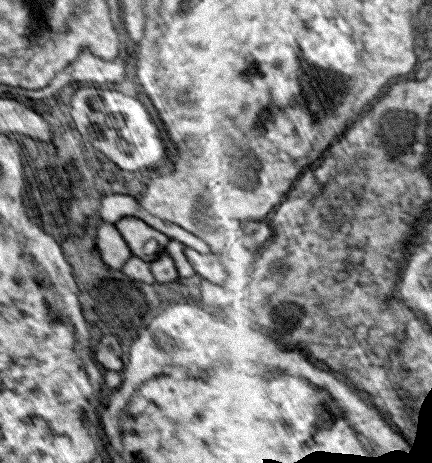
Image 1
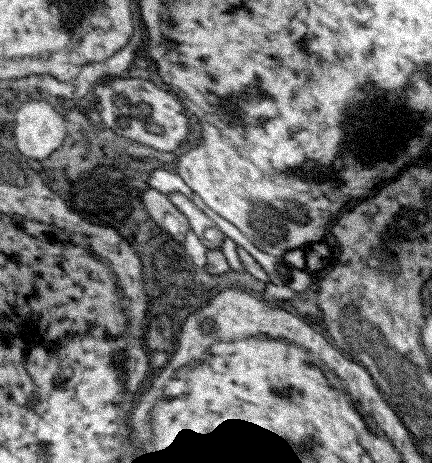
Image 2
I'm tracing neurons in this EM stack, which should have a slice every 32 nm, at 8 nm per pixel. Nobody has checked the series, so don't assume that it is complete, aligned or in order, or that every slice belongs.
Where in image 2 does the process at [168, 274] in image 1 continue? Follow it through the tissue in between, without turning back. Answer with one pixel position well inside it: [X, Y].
[216, 264]

